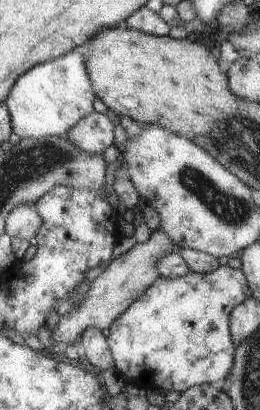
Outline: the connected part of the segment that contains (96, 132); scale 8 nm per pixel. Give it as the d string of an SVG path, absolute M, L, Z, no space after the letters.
M93 111L81 118L65 135L76 148L83 149L85 153L102 155L106 148L114 145L116 122L117 120L110 114L104 115Z

